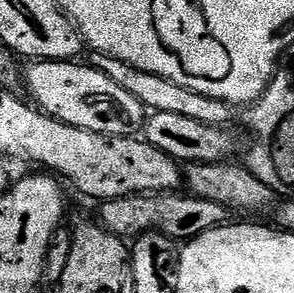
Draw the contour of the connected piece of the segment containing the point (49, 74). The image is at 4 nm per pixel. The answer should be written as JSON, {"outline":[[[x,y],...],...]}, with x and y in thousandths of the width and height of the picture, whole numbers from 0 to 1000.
{"outline":[[[133,205],[126,212],[105,215],[99,222],[102,235],[85,235],[82,246],[82,300],[102,311],[99,338],[112,345],[126,365],[139,369],[146,382],[163,396],[187,396],[204,416],[221,423],[241,423],[262,437],[282,437],[286,444],[313,444],[316,451],[337,451],[357,464],[452,464],[466,468],[473,454],[486,447],[497,433],[497,416],[503,406],[503,375],[476,348],[463,348],[463,334],[449,334],[449,321],[435,321],[435,307],[415,304],[408,294],[395,294],[395,280],[381,280],[381,266],[367,266],[367,253],[340,253],[340,239],[306,229],[303,215],[279,212],[241,212],[235,205]]]}

